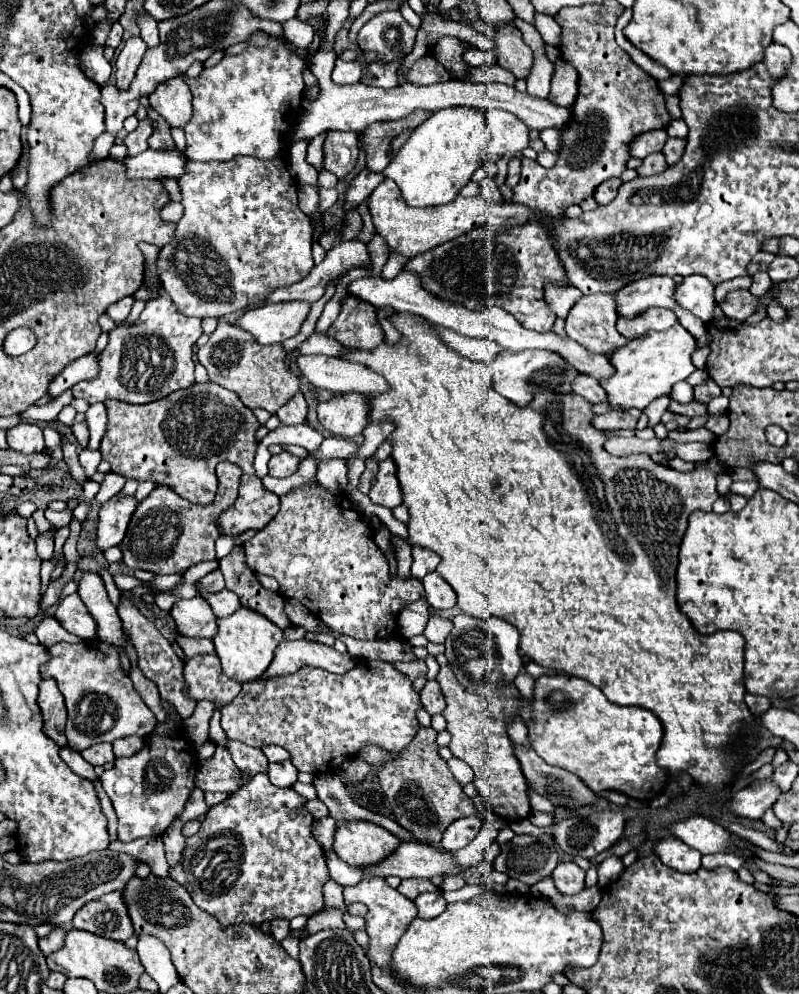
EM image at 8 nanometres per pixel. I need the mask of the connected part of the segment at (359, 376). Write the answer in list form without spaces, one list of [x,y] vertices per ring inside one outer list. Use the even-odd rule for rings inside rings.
[[[301,356],[297,358],[299,370],[307,380],[321,390],[335,394],[361,392],[361,394],[381,394],[389,390],[385,378],[375,374],[363,364],[353,364],[343,358],[329,356]]]

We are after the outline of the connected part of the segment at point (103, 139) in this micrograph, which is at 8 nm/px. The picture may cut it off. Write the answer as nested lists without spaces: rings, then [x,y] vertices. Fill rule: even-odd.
[[[103,132],[103,134],[97,138],[95,146],[93,146],[93,158],[99,158],[99,160],[101,160],[101,158],[107,158],[107,154],[109,154],[109,150],[111,150],[113,144],[115,144],[115,136]]]

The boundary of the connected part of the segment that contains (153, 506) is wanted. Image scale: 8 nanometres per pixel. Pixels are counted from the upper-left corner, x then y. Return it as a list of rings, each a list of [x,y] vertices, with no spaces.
[[[220,462],[216,466],[216,475],[219,480],[215,502],[209,506],[191,504],[185,498],[177,496],[167,486],[157,486],[133,512],[131,522],[127,526],[127,534],[119,544],[123,552],[123,562],[131,570],[149,570],[153,574],[183,574],[187,568],[215,560],[215,540],[221,536],[217,530],[217,516],[233,506],[241,470],[231,462]]]

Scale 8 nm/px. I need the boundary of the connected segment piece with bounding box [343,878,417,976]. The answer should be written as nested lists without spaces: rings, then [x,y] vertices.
[[[365,878],[355,886],[343,886],[343,896],[345,902],[363,902],[369,912],[365,914],[365,926],[367,926],[367,934],[369,934],[369,960],[373,960],[383,972],[387,972],[389,976],[393,974],[389,962],[391,962],[391,950],[395,948],[399,936],[403,934],[405,926],[409,926],[409,922],[413,918],[417,918],[417,908],[411,900],[403,898],[403,894],[399,894],[395,888],[391,888],[385,878]]]

